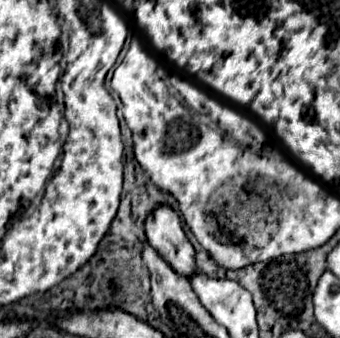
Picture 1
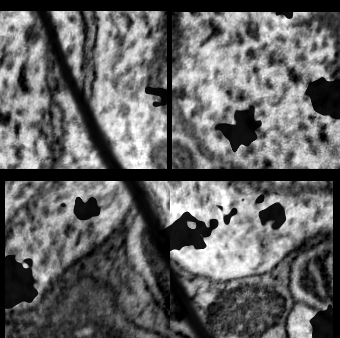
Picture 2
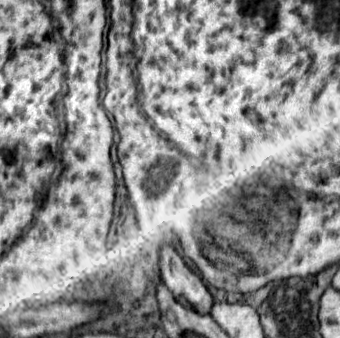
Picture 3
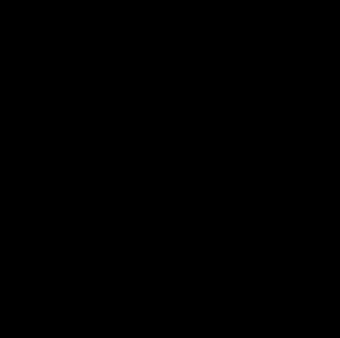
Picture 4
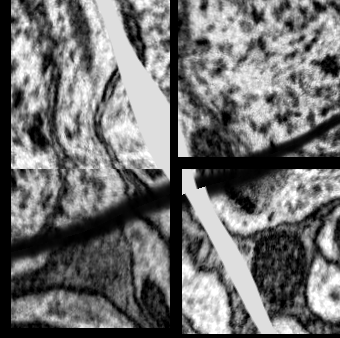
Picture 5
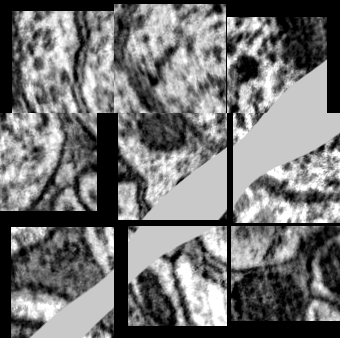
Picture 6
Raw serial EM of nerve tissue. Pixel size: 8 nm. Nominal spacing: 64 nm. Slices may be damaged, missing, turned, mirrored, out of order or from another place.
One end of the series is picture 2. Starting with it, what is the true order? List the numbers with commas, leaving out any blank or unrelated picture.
2, 6, 5, 1, 3

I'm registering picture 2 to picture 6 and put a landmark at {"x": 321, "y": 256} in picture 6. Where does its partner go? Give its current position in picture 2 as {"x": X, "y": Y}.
{"x": 311, "y": 270}

